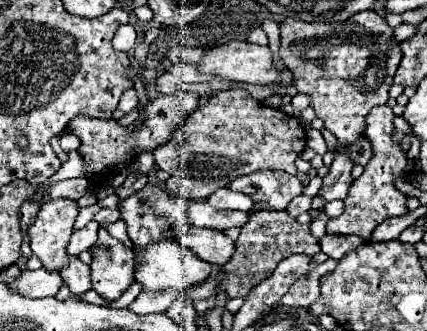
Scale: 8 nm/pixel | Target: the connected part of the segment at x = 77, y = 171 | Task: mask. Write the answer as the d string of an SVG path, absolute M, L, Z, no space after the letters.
M69 151L67 161L59 167L59 171L55 175L51 175L47 181L43 181L41 187L45 189L49 183L55 183L55 181L61 181L61 179L71 179L71 177L89 177L91 179L91 173L87 171L81 153L77 153L77 151Z

